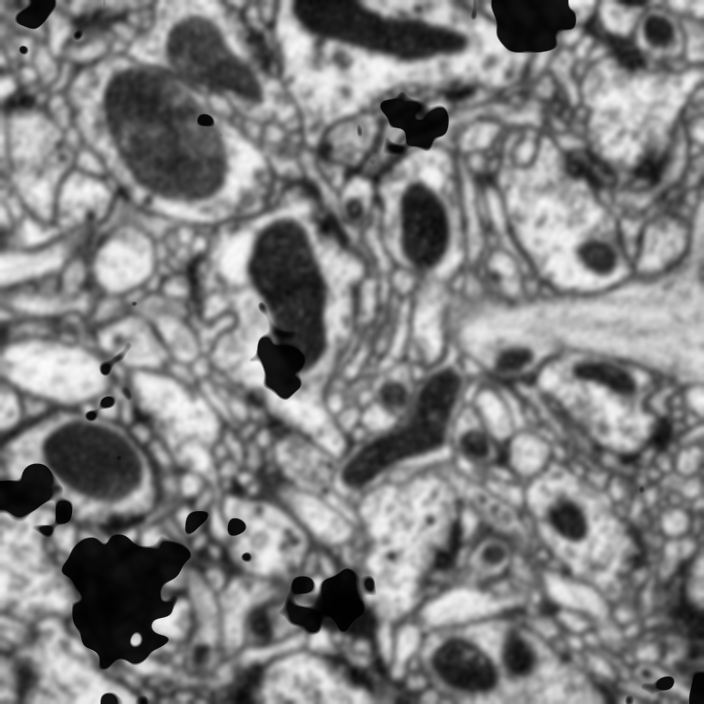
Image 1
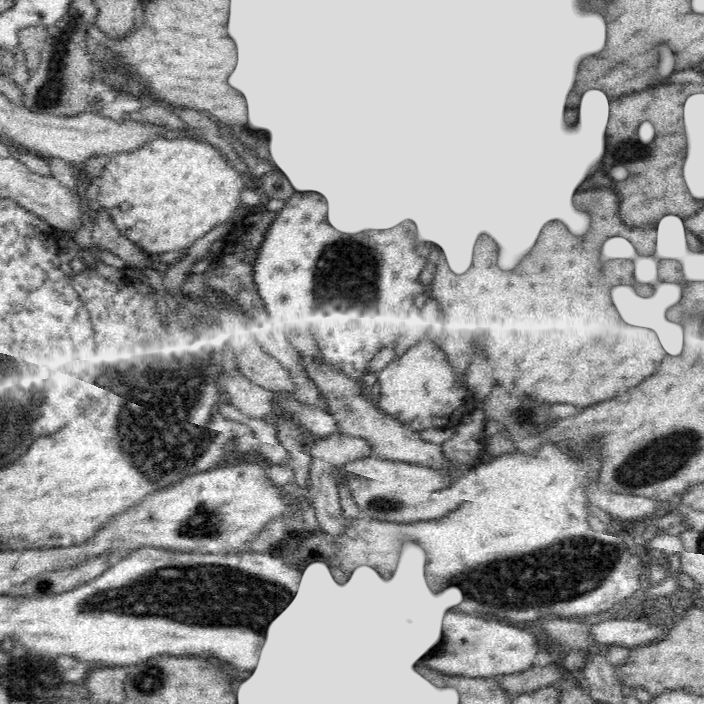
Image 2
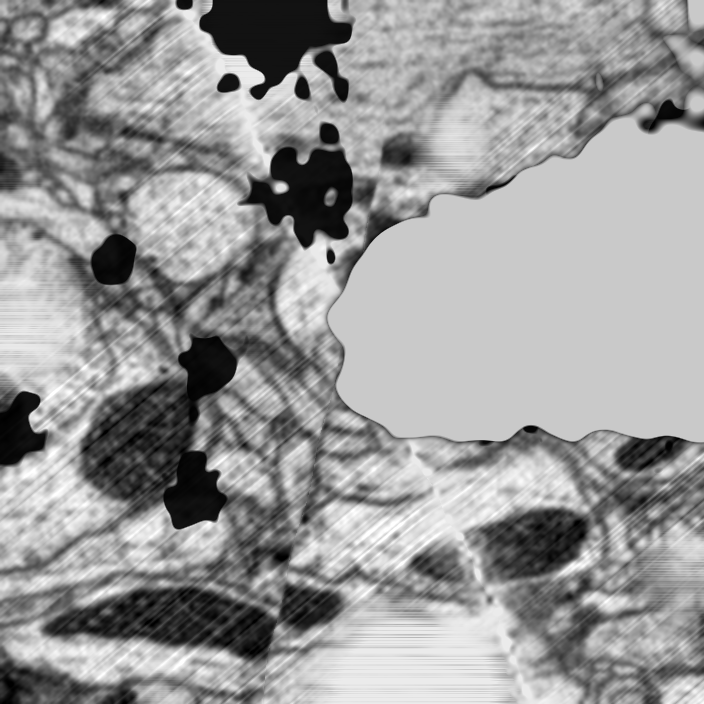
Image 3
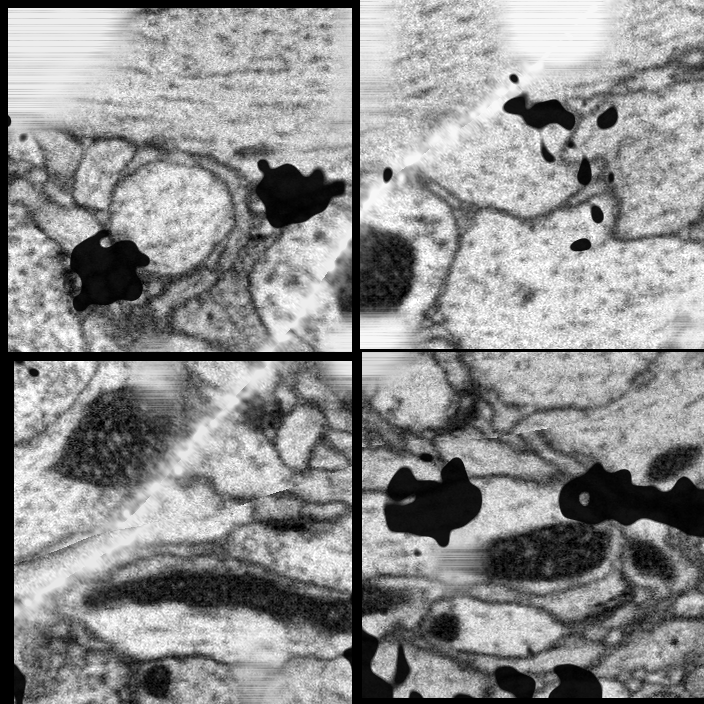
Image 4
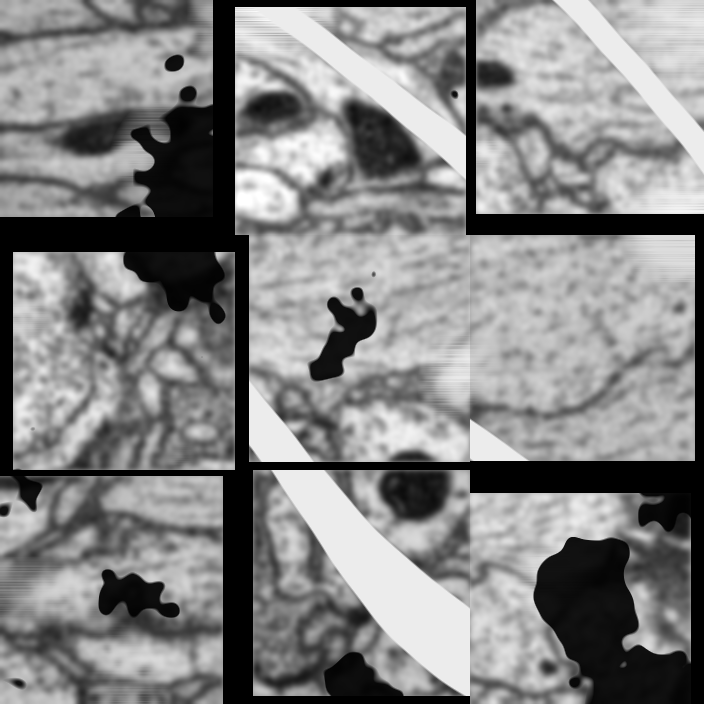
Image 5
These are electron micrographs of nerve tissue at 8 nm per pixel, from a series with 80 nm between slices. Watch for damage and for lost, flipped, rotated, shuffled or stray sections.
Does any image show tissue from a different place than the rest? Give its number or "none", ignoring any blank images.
1

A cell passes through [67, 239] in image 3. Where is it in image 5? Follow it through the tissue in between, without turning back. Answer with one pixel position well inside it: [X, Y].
[111, 269]

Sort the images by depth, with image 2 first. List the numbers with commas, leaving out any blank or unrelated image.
2, 3, 4, 5

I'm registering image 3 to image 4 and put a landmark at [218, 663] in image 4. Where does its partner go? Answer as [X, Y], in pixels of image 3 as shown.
[182, 691]

